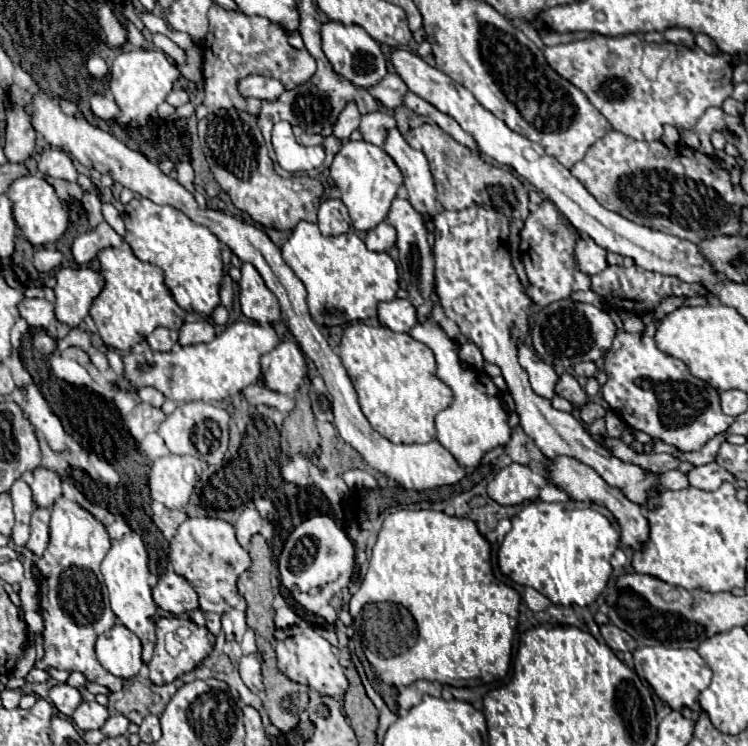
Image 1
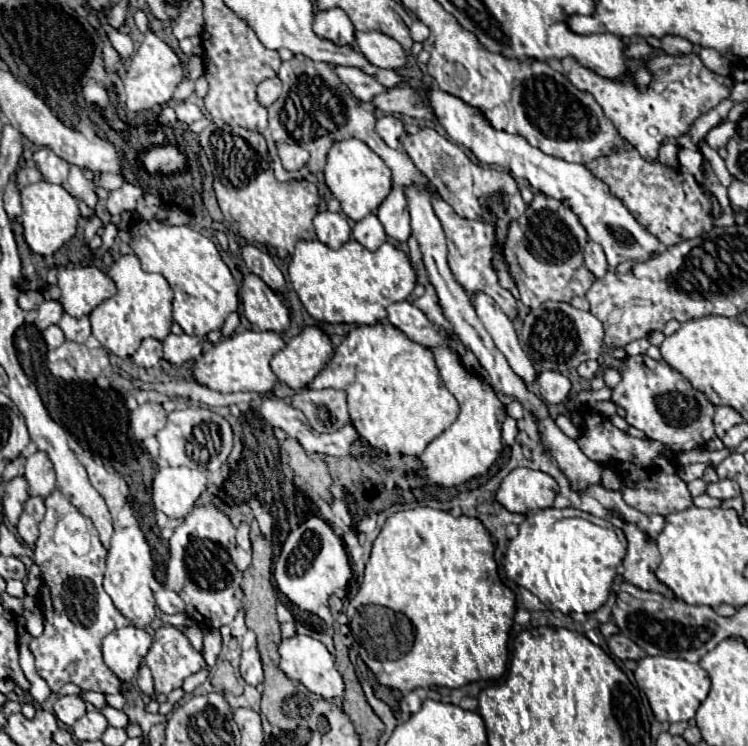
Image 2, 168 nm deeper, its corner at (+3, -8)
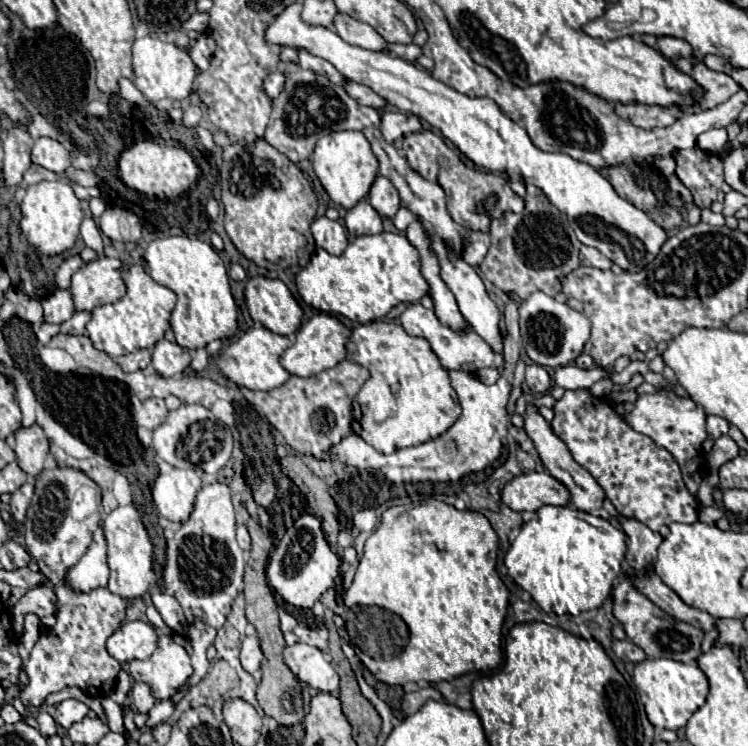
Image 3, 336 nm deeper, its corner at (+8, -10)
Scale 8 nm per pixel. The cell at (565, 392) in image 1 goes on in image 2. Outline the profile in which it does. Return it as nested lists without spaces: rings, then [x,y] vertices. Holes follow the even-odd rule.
[[[541,372],[539,378],[541,398],[547,404],[563,404],[571,392],[571,380],[559,372]]]

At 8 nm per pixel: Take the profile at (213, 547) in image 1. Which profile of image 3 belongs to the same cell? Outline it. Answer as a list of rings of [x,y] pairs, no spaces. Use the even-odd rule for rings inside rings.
[[[222,482],[206,484],[196,496],[194,512],[188,522],[184,522],[176,536],[168,540],[164,588],[180,602],[188,624],[202,620],[212,628],[222,628],[226,616],[230,614],[232,602],[242,588],[244,566],[246,554],[236,542],[230,490]]]

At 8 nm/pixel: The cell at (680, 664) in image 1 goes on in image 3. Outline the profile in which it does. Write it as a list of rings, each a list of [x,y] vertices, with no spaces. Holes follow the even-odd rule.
[[[654,658],[636,664],[634,684],[644,702],[648,720],[656,728],[680,730],[686,726],[688,718],[706,702],[708,678],[696,664],[682,664],[670,658]]]

